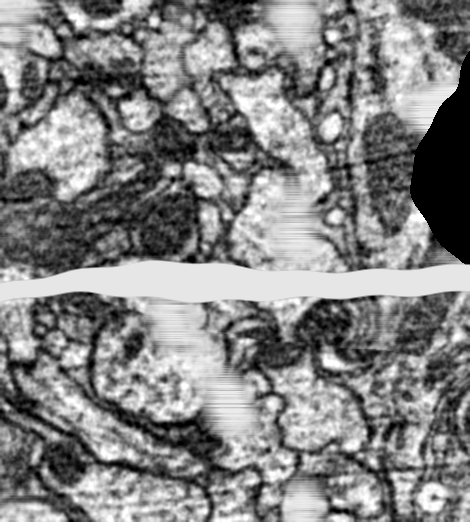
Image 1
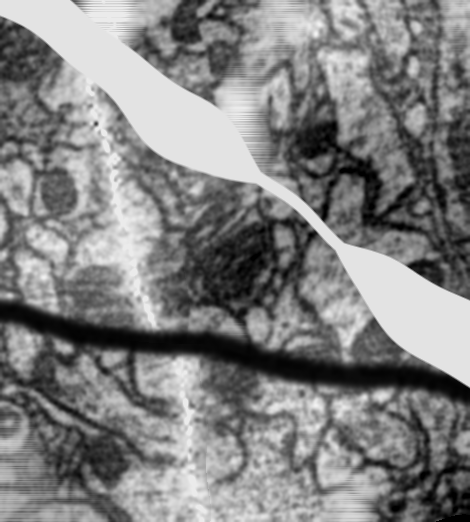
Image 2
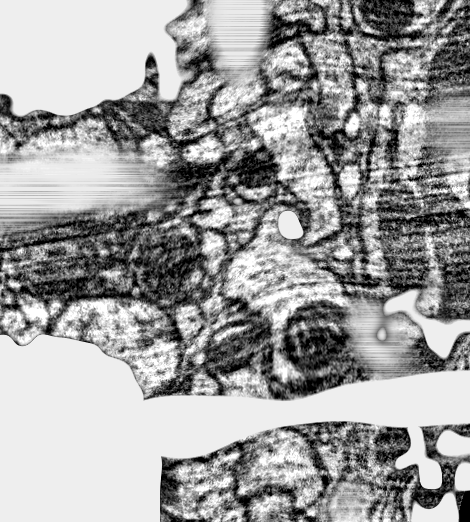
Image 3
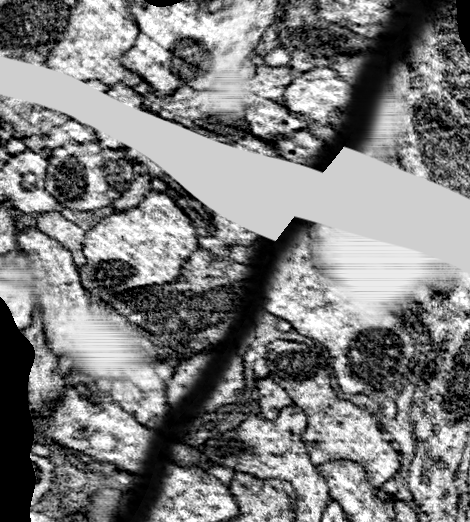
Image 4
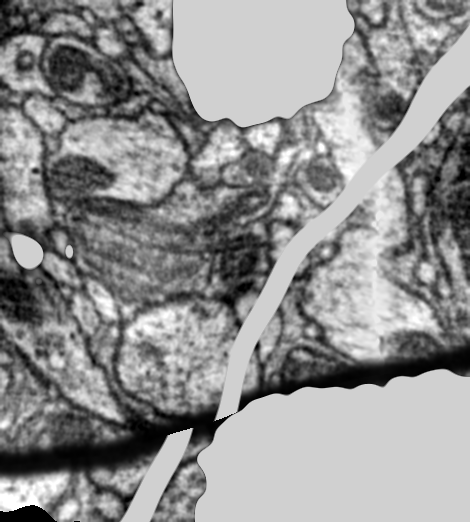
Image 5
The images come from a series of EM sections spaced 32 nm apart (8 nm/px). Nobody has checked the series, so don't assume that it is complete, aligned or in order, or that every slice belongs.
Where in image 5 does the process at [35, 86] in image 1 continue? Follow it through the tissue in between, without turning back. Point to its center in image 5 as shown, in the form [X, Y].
[80, 74]

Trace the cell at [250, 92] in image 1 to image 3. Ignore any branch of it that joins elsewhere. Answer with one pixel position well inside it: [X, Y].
[305, 170]

